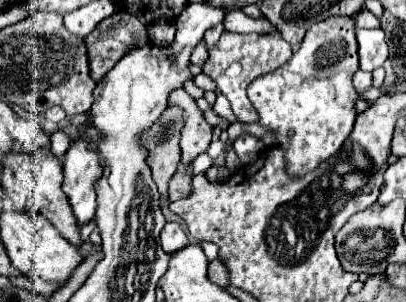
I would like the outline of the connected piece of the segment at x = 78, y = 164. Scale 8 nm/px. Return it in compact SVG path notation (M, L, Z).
M84 140L74 142L64 158L62 190L68 196L78 226L84 226L94 218L96 212L94 180L102 174L102 166L98 154Z

